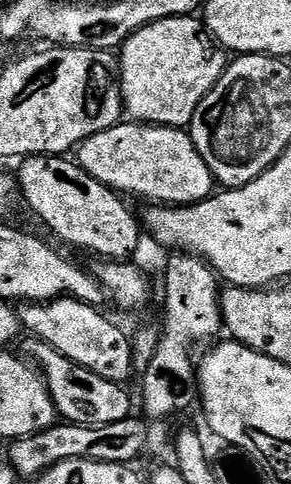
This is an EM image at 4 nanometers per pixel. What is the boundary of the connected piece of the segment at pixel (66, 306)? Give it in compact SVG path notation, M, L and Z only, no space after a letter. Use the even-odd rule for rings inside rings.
M55 298L47 304L21 305L18 317L29 335L50 344L62 352L62 356L82 364L82 368L90 368L90 372L98 372L98 376L106 380L127 383L127 378L132 378L134 374L129 335L125 332L123 334L106 315L99 314L96 309L95 305L80 302L77 298Z

